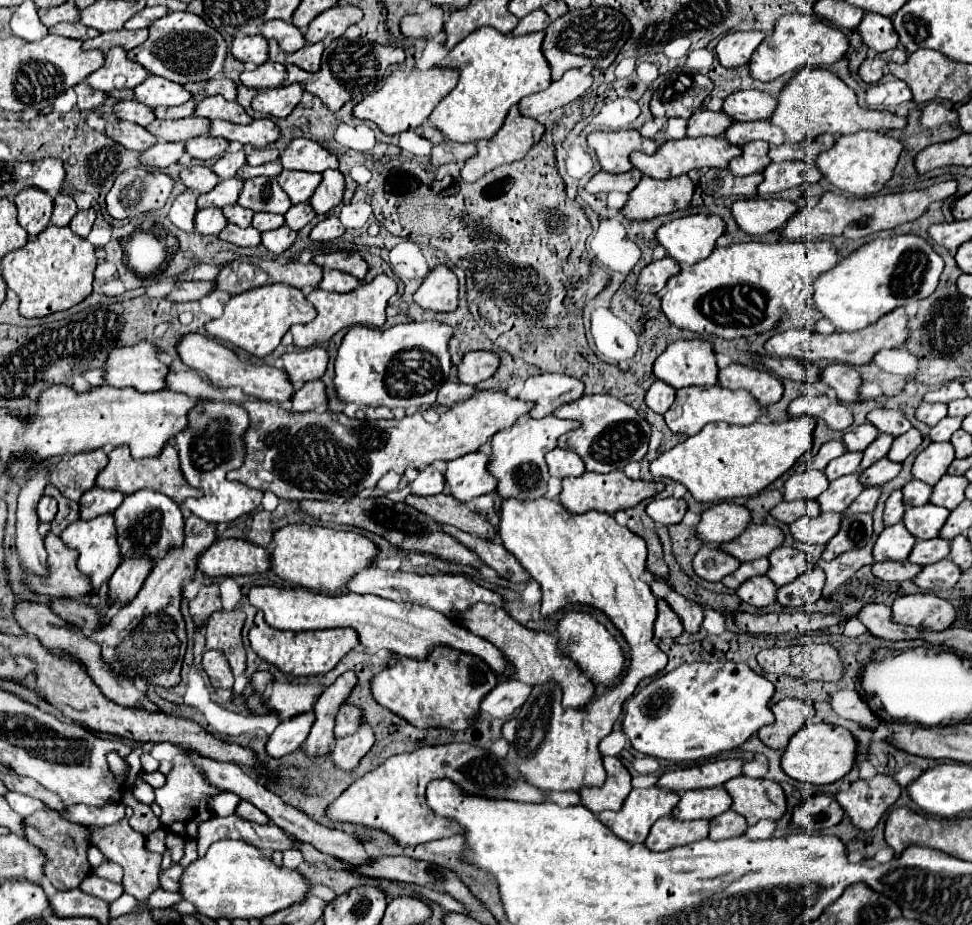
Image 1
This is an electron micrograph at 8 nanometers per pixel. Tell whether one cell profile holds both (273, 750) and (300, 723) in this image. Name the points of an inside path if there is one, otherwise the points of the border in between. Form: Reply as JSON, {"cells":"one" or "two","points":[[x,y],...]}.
{"cells":"one","points":[[277,743]]}

